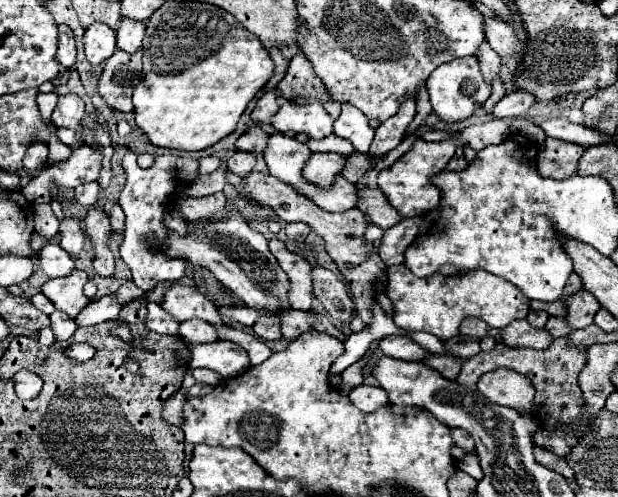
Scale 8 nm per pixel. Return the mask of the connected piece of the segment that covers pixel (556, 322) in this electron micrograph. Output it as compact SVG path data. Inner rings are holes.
M550 317L544 329L550 333L552 339L560 339L560 337L566 337L570 333L570 327L562 317Z

